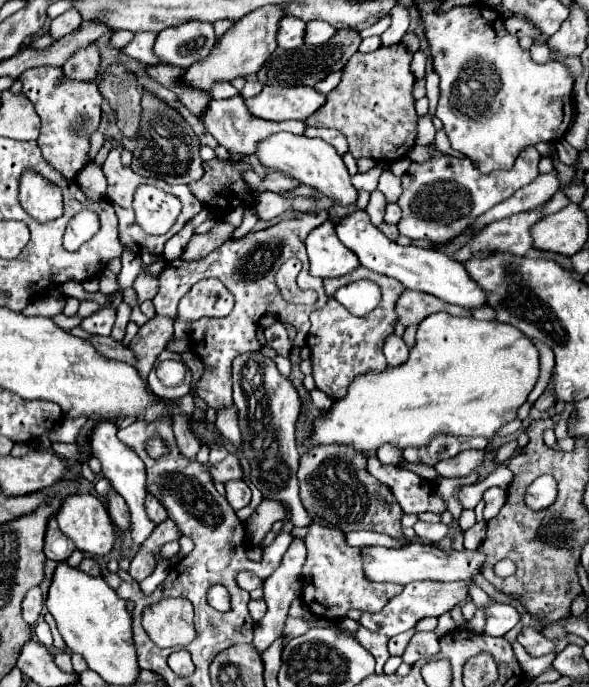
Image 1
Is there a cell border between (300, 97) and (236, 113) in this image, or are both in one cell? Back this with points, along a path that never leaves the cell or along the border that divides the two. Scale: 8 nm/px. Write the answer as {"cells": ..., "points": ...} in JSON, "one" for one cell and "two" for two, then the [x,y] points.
{"cells":"two","points":[[244,99],[247,110],[257,118],[262,118],[263,120],[268,120],[271,122],[282,122],[287,120],[305,121]]}

